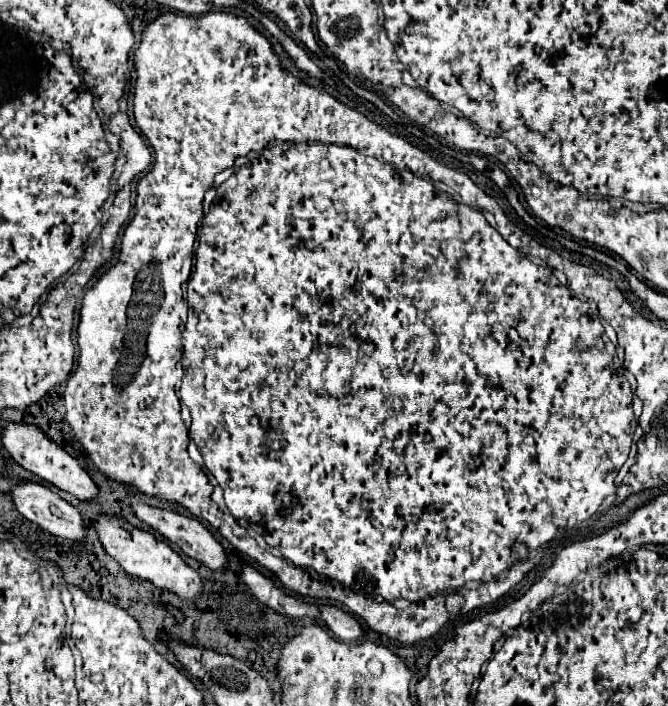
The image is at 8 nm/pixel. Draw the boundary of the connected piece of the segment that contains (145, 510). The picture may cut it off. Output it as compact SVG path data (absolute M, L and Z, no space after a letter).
M137 499L131 501L131 507L135 511L135 515L145 521L149 527L153 527L155 531L159 531L167 541L171 543L177 543L177 547L187 555L187 557L193 557L197 559L199 563L203 563L205 567L213 569L213 571L223 571L227 567L227 555L223 551L223 547L215 541L215 537L211 535L211 531L207 531L207 527L197 521L197 519L189 519L185 515L179 515L179 513L173 513L173 511L167 511L167 509L155 509L155 507L149 507L149 505L143 505L139 503Z

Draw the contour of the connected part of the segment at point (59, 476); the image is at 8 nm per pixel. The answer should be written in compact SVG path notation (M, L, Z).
M9 423L7 429L1 433L3 437L3 447L11 453L11 457L23 465L27 471L31 471L33 475L41 477L43 481L51 483L53 487L71 493L75 499L79 501L93 501L99 493L97 485L91 481L91 477L87 475L87 471L77 463L77 459L73 459L65 449L61 449L57 443L49 441L43 431L39 431L33 425L25 425L25 423Z

